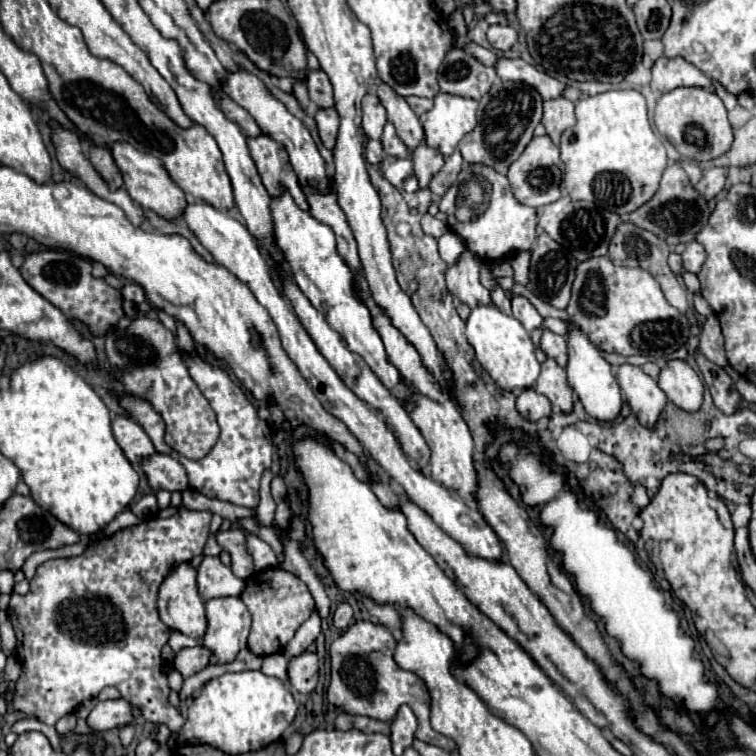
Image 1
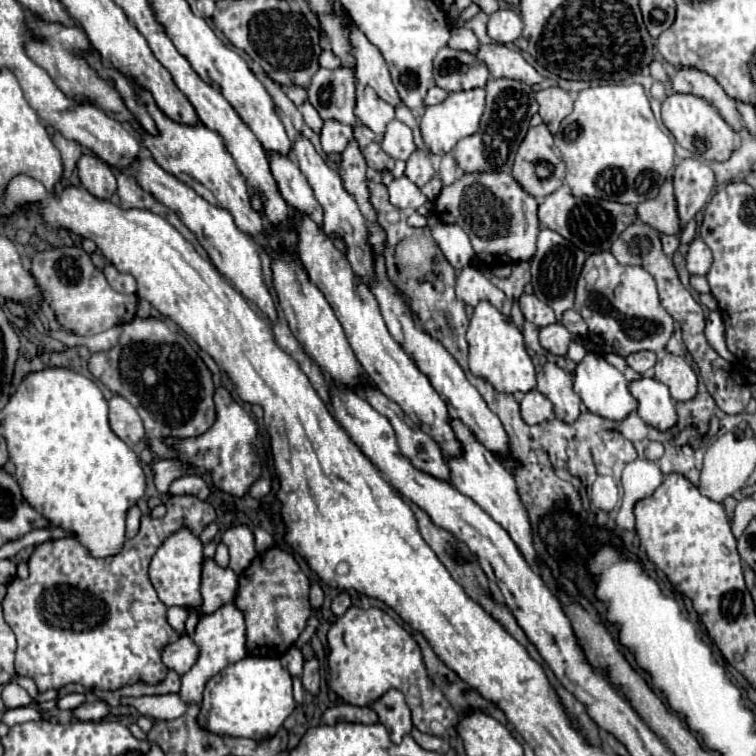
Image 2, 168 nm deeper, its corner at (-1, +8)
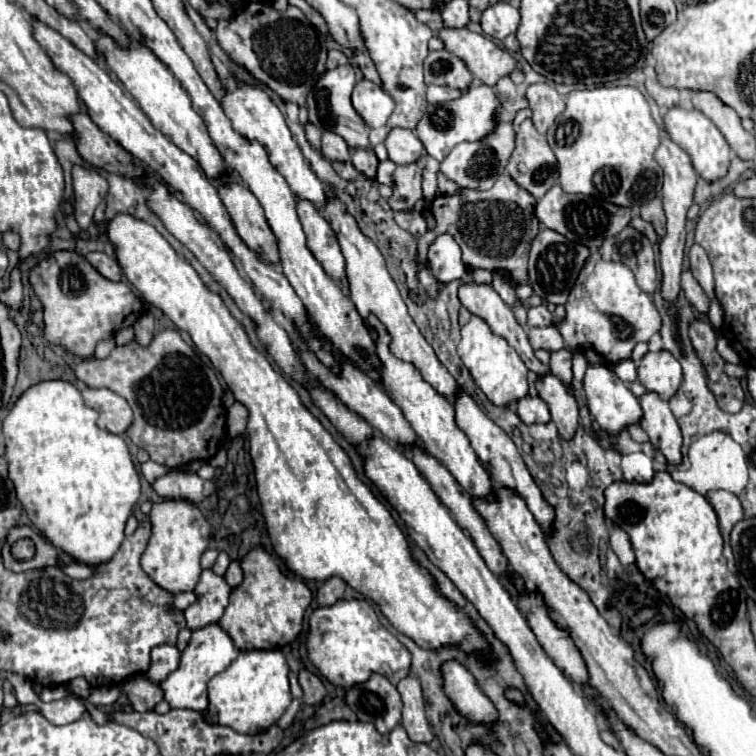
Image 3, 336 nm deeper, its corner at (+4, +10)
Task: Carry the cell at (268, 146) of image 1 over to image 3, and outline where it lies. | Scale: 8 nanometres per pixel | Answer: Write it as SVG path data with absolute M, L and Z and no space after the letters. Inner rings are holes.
M295 197L295 205L297 205L297 215L307 235L307 245L313 257L323 265L325 273L331 279L341 283L341 289L347 295L349 287L347 287L347 277L345 277L345 259L341 255L339 243L335 239L335 233L329 221L321 215L321 211L311 201Z

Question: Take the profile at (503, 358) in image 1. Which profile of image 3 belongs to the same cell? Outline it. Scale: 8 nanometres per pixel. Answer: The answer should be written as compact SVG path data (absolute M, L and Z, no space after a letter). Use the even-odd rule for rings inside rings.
M473 315L471 321L461 329L461 341L457 345L457 353L463 361L463 365L469 369L477 387L487 395L487 399L493 405L507 405L507 403L519 401L521 397L527 395L527 391L529 391L527 367L519 359L517 351L511 349L503 337L495 335L481 317Z

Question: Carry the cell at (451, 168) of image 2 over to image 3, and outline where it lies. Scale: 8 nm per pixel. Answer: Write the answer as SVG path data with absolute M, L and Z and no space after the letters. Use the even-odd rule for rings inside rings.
M441 171L437 173L437 179L439 179L439 193L443 193L443 195L451 195L451 193L455 193L459 189L459 185L449 181Z

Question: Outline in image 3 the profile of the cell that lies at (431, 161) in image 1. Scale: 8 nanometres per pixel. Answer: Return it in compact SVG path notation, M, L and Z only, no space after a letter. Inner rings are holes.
M417 163L399 165L395 169L393 179L395 179L395 187L389 199L389 205L393 209L409 209L415 205L415 201L423 199L423 193L421 193L423 171L417 167Z

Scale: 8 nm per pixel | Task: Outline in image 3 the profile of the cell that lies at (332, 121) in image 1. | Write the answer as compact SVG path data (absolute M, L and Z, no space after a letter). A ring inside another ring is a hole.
M323 131L321 137L321 153L329 161L347 161L349 159L349 145L345 145L343 137L337 137L337 133Z

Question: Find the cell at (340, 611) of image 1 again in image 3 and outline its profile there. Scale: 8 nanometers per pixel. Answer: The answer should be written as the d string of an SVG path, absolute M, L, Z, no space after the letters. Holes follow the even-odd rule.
M331 577L327 579L319 591L317 591L317 601L321 607L329 607L329 605L335 605L337 601L343 599L343 591L345 591L345 581L339 579L339 577Z

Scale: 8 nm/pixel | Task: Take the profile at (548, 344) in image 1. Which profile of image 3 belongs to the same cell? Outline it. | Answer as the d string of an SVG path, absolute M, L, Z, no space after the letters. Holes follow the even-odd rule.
M531 327L527 331L529 341L533 349L545 349L545 351L559 351L565 347L561 333L555 327Z

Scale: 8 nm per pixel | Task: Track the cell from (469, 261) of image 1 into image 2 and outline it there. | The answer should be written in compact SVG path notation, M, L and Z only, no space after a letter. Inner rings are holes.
M464 267L458 273L456 297L460 301L464 301L466 305L472 305L472 307L476 307L480 301L488 301L500 313L504 313L506 317L510 317L512 301L494 283L490 283L480 271L476 271L474 267Z

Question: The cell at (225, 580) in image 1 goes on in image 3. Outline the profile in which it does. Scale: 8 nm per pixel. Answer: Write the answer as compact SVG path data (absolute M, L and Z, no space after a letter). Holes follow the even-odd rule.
M203 569L201 579L193 591L197 595L197 601L185 609L187 627L191 631L201 629L209 623L217 623L225 611L225 605L229 601L231 587L227 585L225 577L215 575L211 569Z

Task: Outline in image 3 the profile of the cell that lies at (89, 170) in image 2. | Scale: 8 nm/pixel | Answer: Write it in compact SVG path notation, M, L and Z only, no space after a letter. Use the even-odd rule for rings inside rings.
M73 165L73 191L75 191L75 221L81 231L87 231L93 223L93 211L107 195L107 181L95 169Z

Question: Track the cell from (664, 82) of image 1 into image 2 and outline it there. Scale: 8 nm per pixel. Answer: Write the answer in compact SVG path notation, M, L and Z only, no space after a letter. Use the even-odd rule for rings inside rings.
M676 69L676 73L672 75L672 85L676 93L690 93L706 99L736 133L742 131L744 125L740 121L736 103L722 91L714 77L696 69Z

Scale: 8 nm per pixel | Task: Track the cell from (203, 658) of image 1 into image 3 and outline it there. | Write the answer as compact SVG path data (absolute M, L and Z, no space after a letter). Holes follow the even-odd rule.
M159 645L151 651L151 667L145 673L151 681L161 683L169 673L173 673L179 667L181 651L175 645Z

